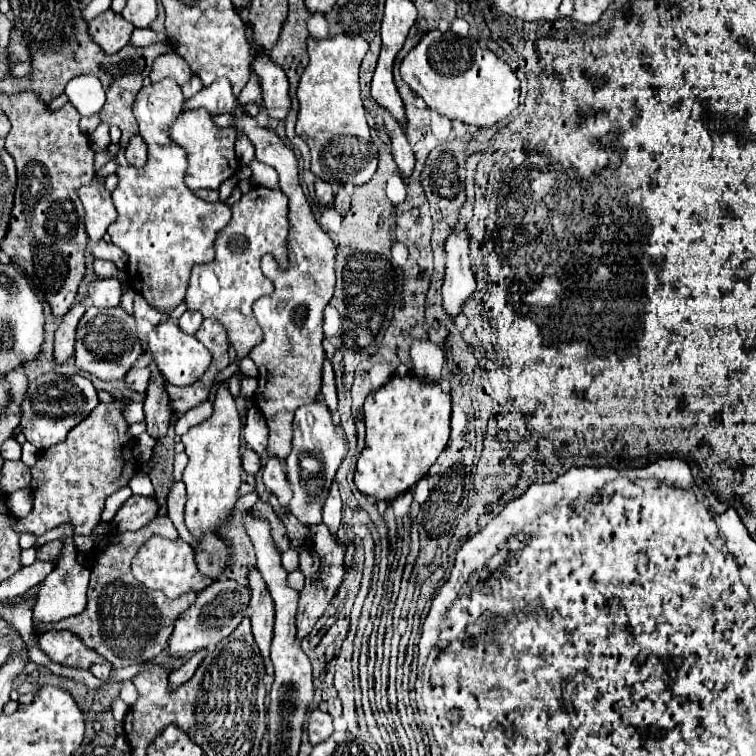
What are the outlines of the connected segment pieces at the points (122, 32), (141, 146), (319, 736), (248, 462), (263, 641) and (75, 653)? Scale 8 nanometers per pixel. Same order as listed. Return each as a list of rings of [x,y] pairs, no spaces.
[[[112,10],[102,12],[96,16],[92,22],[88,22],[88,32],[90,38],[106,52],[106,54],[116,54],[120,52],[132,36],[134,26],[126,20],[122,20],[120,14],[114,14]]]
[[[132,136],[128,148],[126,148],[126,160],[130,166],[134,168],[142,168],[148,160],[148,150],[146,150],[146,142],[140,136]]]
[[[322,710],[310,712],[310,716],[308,716],[308,736],[310,736],[312,746],[326,740],[332,732],[334,732],[332,716],[328,712],[322,712]]]
[[[244,450],[242,452],[242,468],[248,472],[248,474],[256,474],[260,470],[260,456],[254,452],[254,450]]]
[[[258,570],[250,572],[250,586],[252,586],[252,632],[254,640],[262,652],[266,674],[274,674],[274,667],[270,660],[270,640],[274,630],[274,604],[270,604],[270,594],[266,592],[266,584],[262,584],[262,576]]]
[[[48,630],[40,636],[38,644],[52,662],[58,662],[62,666],[88,670],[94,662],[106,662],[94,650],[78,642],[78,638],[74,638],[72,632],[66,630]]]

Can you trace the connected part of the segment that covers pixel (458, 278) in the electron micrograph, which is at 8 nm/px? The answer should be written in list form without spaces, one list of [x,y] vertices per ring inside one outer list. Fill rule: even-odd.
[[[452,232],[446,240],[446,278],[442,286],[442,306],[450,320],[458,324],[464,316],[464,304],[476,290],[476,278],[470,270],[468,234]]]

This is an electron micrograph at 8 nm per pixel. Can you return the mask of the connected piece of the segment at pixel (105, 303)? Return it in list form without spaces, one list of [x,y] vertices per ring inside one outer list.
[[[116,278],[106,280],[94,280],[88,286],[88,296],[96,308],[114,308],[120,304],[122,288]]]

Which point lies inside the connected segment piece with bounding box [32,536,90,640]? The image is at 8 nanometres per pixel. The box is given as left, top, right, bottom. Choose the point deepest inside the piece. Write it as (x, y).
(62, 594)

